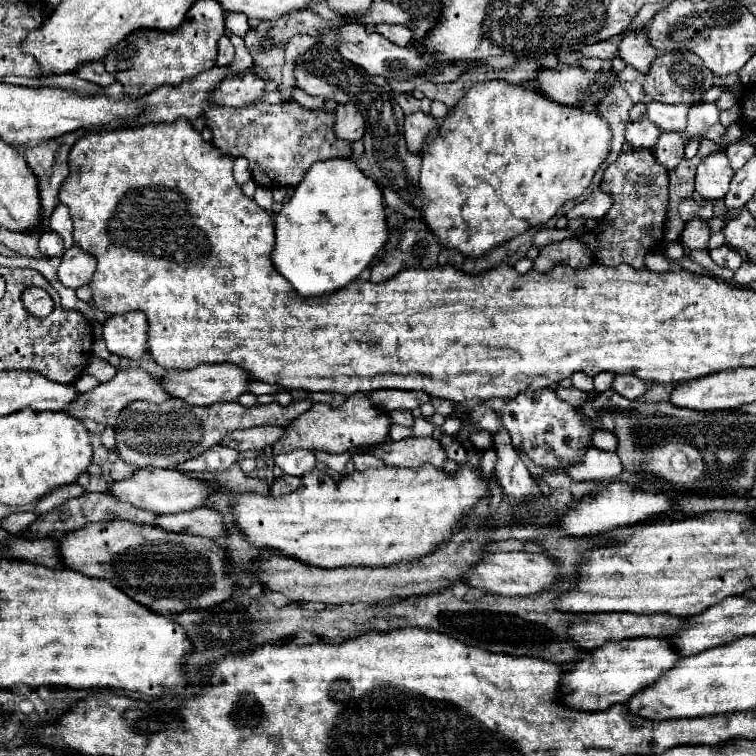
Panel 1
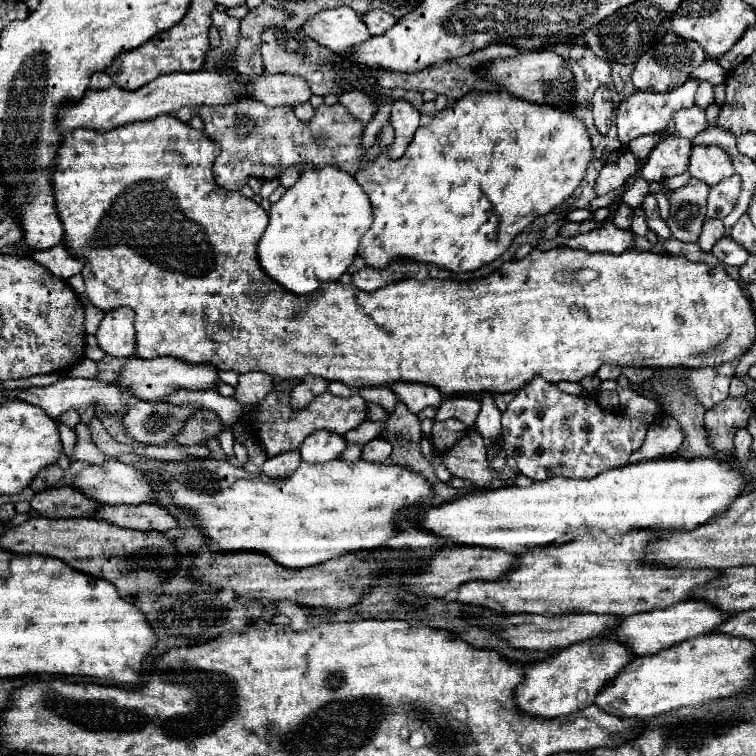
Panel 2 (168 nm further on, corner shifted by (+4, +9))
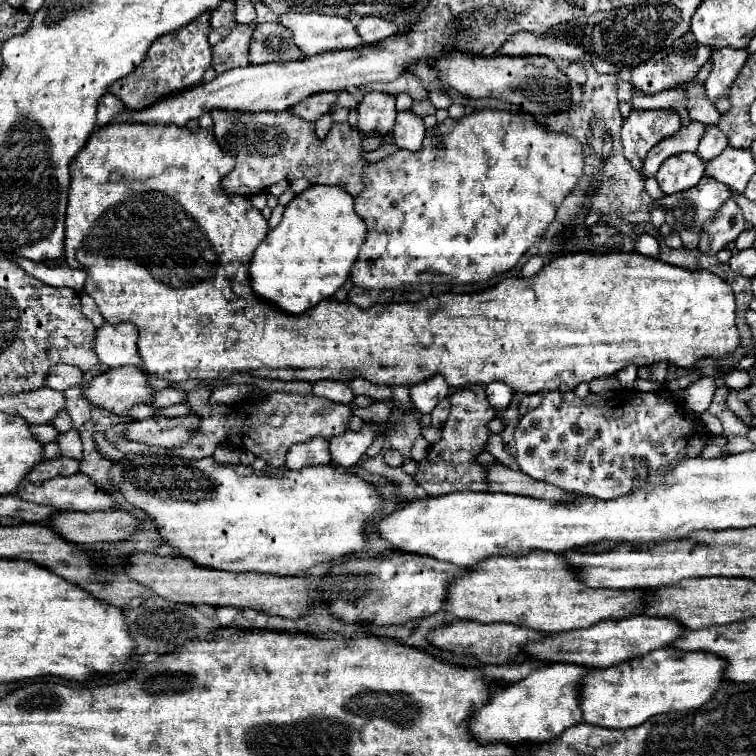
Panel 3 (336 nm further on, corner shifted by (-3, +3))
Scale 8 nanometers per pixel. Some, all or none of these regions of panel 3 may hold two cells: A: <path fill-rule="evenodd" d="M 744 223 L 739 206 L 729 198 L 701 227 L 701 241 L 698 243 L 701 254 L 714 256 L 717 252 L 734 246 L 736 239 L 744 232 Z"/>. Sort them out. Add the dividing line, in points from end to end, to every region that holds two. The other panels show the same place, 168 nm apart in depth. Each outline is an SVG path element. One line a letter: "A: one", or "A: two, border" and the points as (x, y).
A: one

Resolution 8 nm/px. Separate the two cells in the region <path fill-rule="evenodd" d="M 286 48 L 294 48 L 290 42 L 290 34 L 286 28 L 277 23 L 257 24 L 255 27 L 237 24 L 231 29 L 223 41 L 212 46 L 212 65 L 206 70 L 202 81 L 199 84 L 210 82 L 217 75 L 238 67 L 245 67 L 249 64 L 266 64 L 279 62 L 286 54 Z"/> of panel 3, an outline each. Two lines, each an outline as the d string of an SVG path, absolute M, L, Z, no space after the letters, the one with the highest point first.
M277 23L257 24L251 38L249 60L255 65L279 62L284 58L286 48L294 48L288 30Z
M237 24L231 29L223 41L212 46L212 65L206 70L199 84L210 82L217 75L238 67L251 64L249 45L252 40L253 27Z

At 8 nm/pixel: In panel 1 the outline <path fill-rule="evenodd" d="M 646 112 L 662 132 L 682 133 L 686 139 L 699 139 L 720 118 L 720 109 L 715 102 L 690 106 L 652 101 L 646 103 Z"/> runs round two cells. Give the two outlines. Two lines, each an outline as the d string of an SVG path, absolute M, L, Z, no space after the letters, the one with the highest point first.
M658 101L646 103L646 112L664 133L682 133L687 128L688 112L690 105L662 104Z
M715 102L692 105L688 112L687 128L682 132L682 136L686 139L699 139L707 129L719 121L719 118L720 109Z

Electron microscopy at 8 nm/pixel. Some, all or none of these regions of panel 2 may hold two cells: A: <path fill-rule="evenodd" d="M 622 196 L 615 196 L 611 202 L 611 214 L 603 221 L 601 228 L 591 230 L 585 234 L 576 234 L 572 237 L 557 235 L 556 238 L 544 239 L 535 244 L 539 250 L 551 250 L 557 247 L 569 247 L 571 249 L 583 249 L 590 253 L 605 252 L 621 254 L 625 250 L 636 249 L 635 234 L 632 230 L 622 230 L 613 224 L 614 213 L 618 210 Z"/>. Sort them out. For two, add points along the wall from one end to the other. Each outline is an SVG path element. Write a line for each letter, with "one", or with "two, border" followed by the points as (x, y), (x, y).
A: one

